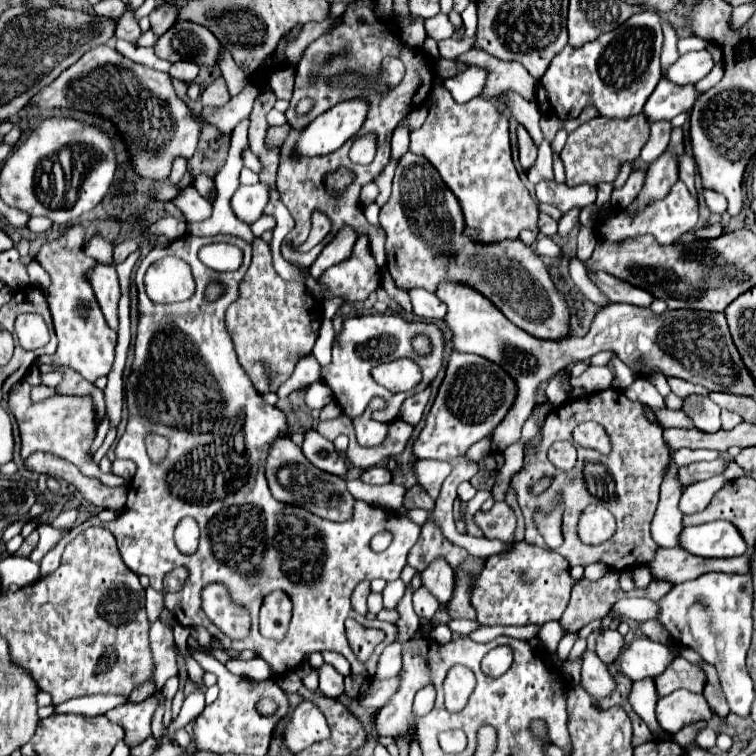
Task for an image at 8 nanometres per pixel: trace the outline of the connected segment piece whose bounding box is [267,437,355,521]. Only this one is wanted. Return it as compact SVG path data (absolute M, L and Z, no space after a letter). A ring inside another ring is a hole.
M289 437L275 439L275 443L271 445L271 451L267 457L267 481L275 499L283 503L295 503L311 511L313 515L329 521L347 521L353 517L355 499L347 491L347 479L315 469L315 465L311 465L303 455L301 447L295 445Z

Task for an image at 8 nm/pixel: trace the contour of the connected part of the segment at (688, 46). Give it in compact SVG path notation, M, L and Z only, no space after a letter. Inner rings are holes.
M690 36L681 38L677 43L677 50L680 55L685 54L685 52L693 50L699 51L706 48L708 42L698 36Z

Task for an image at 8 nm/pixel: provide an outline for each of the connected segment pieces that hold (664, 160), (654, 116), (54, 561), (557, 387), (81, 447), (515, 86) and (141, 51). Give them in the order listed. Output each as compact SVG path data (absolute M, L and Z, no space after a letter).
M675 127L671 133L671 149L667 149L667 153L663 153L663 157L659 157L659 161L653 161L649 165L645 185L643 185L641 193L637 195L635 203L629 207L631 211L641 209L641 207L645 207L645 203L667 195L671 185L679 179L679 161L675 161L675 157L679 157L679 153L685 153L683 129Z
M661 75L659 85L655 87L655 93L651 93L651 97L647 99L643 113L651 121L671 121L675 115L689 111L699 97L701 91L697 91L695 85L671 85L671 81L663 81Z
M75 527L69 535L65 535L65 537L59 541L59 545L53 547L53 549L41 559L41 563L39 563L39 579L51 575L51 573L59 567L59 559L61 559L63 549L65 549L65 545L67 545L75 535L77 535L77 527Z
M564 370L558 372L553 378L548 382L545 393L548 397L548 400L551 402L553 409L560 407L563 403L568 401L568 396L562 388L562 376Z
M22 379L9 391L9 409L19 425L23 459L27 459L35 451L47 451L75 463L83 475L95 477L106 486L117 487L127 484L122 477L103 473L91 455L91 443L97 435L97 413L95 413L95 405L89 405L89 397L57 395L41 403L33 403L29 399L29 383Z
M471 49L465 55L459 57L461 61L469 65L481 65L489 71L485 95L487 97L497 97L507 91L515 91L527 101L535 101L535 85L537 81L519 65L517 61L499 61L491 57L489 53L483 53L483 49Z
M117 39L116 50L124 57L127 57L128 59L131 59L137 63L144 64L155 70L168 72L170 66L172 65L166 60L159 59L155 55L153 47L136 48L136 46L133 46L131 43L125 40Z

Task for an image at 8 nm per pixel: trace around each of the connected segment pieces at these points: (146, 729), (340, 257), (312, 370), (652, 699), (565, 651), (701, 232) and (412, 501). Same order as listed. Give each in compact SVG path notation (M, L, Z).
M155 697L146 699L143 703L125 703L107 711L107 719L121 725L125 729L125 743L129 747L139 745L151 735L151 717L157 707Z
M345 227L339 229L337 235L333 237L333 241L329 245L325 245L325 249L319 253L315 263L309 267L309 273L313 277L321 277L323 271L329 269L331 265L345 261L351 255L355 239L357 239L357 233L353 229L345 229Z
M309 353L309 355L305 355L305 357L297 363L295 373L291 375L291 379L289 379L285 385L279 387L277 395L279 395L279 399L285 399L285 395L289 395L291 391L301 389L301 387L307 387L307 385L311 385L311 383L315 383L315 381L319 381L319 379L321 379L321 365L319 365L317 359L313 357L313 353Z
M643 679L643 681L635 681L631 695L629 695L629 703L633 707L633 711L649 725L651 731L659 733L665 739L671 739L669 733L661 733L661 727L655 719L655 703L657 703L657 689L655 689L655 681L653 679Z
M578 632L567 634L561 639L561 641L559 641L559 647L557 647L556 653L559 654L558 656L562 662L567 661L577 638Z
M721 223L707 225L707 227L703 227L703 229L697 229L697 231L695 231L695 237L697 237L697 239L713 239L713 237L719 237L719 235L721 235L721 229L723 229Z
M413 485L413 487L407 491L407 495L405 495L405 507L407 507L407 509L421 507L421 509L425 509L425 511L431 513L431 503L429 503L429 501L433 501L433 499L427 495L427 491L425 491L421 485Z

